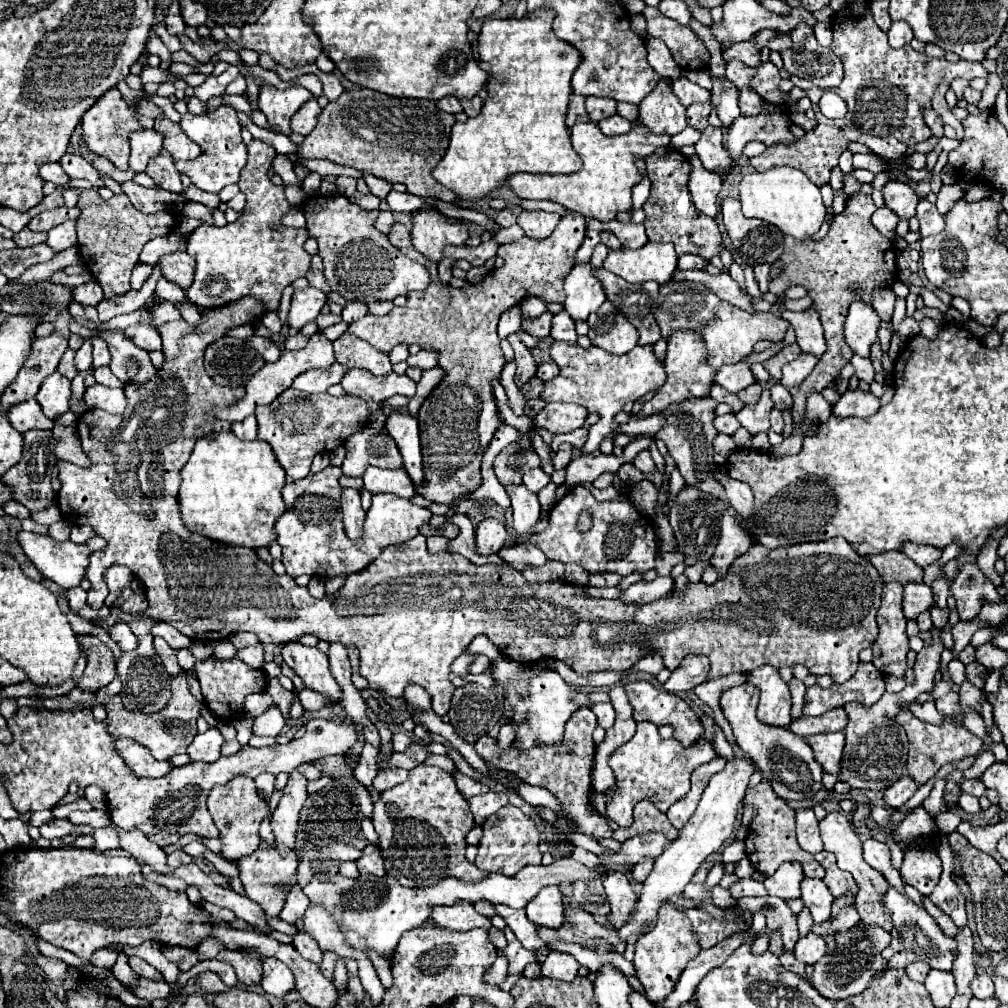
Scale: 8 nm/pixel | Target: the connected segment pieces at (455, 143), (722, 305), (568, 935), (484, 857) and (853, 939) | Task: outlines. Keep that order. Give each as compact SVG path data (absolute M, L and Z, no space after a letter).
M538 10L522 20L488 20L482 26L478 52L488 68L488 98L476 118L452 126L450 146L432 170L432 176L462 202L490 198L500 182L516 172L572 174L582 168L564 124L572 94L570 78L580 64L580 52L554 36L552 18L552 12Z
M668 282L660 288L658 308L654 312L656 322L662 330L662 338L676 330L694 330L704 336L704 344L708 350L708 364L712 368L720 368L724 364L736 364L744 356L748 356L756 342L772 340L780 342L786 334L788 322L774 314L750 314L742 308L736 308L728 302L722 302L702 284L688 284L688 282Z
M568 906L564 910L564 924L558 928L558 930L552 930L552 928L542 928L542 926L536 926L538 928L538 936L540 940L544 940L546 944L554 942L554 940L564 940L564 942L576 942L576 944L582 944L582 946L592 946L594 948L594 942L590 942L590 938L604 938L612 944L612 948L616 952L624 952L626 944L616 936L616 930L614 928L606 928L606 926L600 926L592 914L584 912L582 908L578 906Z
M506 804L496 814L492 814L482 824L482 828L484 828L484 836L478 844L478 856L474 862L480 870L500 872L504 876L516 876L516 872L520 872L524 866L540 864L542 852L538 850L538 842L540 842L538 826L520 808Z
M864 926L850 928L844 934L836 934L836 950L830 956L824 956L818 964L814 964L812 986L824 996L832 1000L842 1000L854 994L864 992L870 986L870 980L876 972L886 970L886 960L880 952L890 944L890 934L880 926Z

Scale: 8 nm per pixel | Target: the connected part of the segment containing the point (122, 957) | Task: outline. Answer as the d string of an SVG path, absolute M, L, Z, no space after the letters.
M112 944L112 946L108 946L108 948L112 948L112 950L118 952L118 960L116 960L116 964L112 966L112 974L114 974L114 978L118 978L124 986L130 986L138 976L136 976L134 970L128 966L128 956L120 950L118 944Z

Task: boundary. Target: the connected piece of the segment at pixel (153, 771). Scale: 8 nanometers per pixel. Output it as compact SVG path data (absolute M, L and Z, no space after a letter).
M116 740L116 748L126 760L126 764L132 768L136 776L166 776L174 766L170 762L158 762L152 758L150 750L134 740Z

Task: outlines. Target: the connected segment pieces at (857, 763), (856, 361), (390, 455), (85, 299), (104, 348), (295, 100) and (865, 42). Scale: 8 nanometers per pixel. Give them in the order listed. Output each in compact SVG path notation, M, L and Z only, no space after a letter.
M932 628L934 640L928 642L916 658L914 664L914 682L906 684L902 692L884 692L882 698L872 706L862 704L846 704L844 710L848 712L848 726L846 726L846 746L842 756L842 770L838 780L848 782L852 788L868 788L868 790L886 790L894 780L904 776L906 772L906 756L908 756L908 738L902 726L896 724L896 714L908 710L908 704L914 702L922 692L932 692L934 688L934 674L940 668L940 654L944 644L940 642L938 628Z
M854 354L852 366L854 366L854 374L858 376L858 380L864 380L868 384L874 380L874 368L872 368L872 362L868 358L860 358Z
M366 426L360 432L354 432L344 442L346 458L342 470L346 476L362 476L368 466L378 468L400 468L402 456L396 448L396 442L386 432L386 428Z
M96 280L80 284L74 288L74 300L80 304L98 304L102 300L102 288Z
M94 336L92 338L92 346L94 346L94 362L92 362L94 368L108 366L110 360L112 360L112 356L110 356L110 348L108 348L106 340L102 340L100 336Z
M274 86L260 88L260 110L266 114L270 126L276 126L276 132L290 134L290 118L294 112L308 100L312 94L306 88L286 88L278 90Z
M868 2L846 4L846 8L836 12L832 18L832 32L834 42L830 50L836 52L844 64L844 80L838 88L834 88L834 92L848 104L846 118L828 120L822 116L818 110L818 88L806 86L818 126L792 146L770 146L760 156L750 158L750 164L758 172L778 166L794 166L802 170L816 186L822 186L830 180L830 170L836 166L838 156L846 150L850 140L866 144L870 152L882 158L902 158L908 146L932 136L930 128L924 124L924 112L930 110L932 96L940 82L988 76L982 62L948 62L944 58L930 58L924 52L912 50L908 44L906 48L894 50L888 44L886 32L876 26Z

